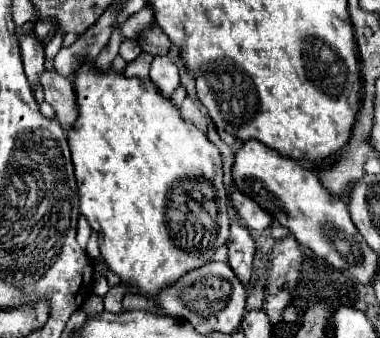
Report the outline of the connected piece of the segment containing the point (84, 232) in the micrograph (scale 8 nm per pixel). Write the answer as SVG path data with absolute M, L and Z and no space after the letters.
M79 219L79 227L77 227L77 241L79 241L79 245L81 245L83 249L85 249L85 245L87 245L89 237L91 237L91 227L89 227L89 223L87 223L85 219Z

